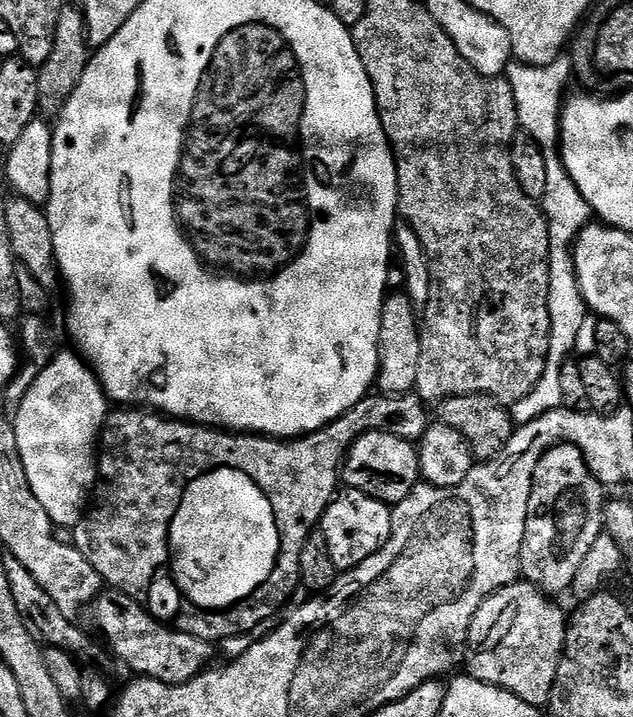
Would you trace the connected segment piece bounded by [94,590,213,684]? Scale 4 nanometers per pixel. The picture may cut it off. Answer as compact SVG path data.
M115 590L101 591L94 601L95 608L96 624L100 627L100 632L104 635L109 650L137 677L166 682L167 684L184 684L199 676L209 667L210 661L208 659L212 656L213 648L209 641L176 631L175 628L157 620L155 616L151 616L142 604L139 604L134 598L130 598L126 593Z

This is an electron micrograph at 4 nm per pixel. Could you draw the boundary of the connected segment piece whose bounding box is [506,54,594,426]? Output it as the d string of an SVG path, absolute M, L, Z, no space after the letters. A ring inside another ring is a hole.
M561 54L546 66L534 66L513 62L509 64L506 78L514 90L514 102L518 110L520 128L544 151L546 158L546 194L542 201L544 217L550 230L550 286L548 287L548 309L550 310L550 350L546 358L546 370L538 378L538 386L526 394L518 403L511 405L513 425L529 424L542 414L550 414L562 405L562 366L569 363L570 354L577 351L580 343L579 331L590 317L588 303L582 298L576 267L572 261L572 249L583 228L593 219L592 207L582 198L582 190L574 186L574 178L566 170L560 156L560 114L564 111L568 79L573 79L572 57ZM565 91L565 92L564 92Z

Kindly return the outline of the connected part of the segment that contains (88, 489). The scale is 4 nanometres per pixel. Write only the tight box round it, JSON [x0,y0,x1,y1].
[14,351,110,528]

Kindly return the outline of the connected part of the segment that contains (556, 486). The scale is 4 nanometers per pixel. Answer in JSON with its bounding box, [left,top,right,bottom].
[520,444,605,594]

